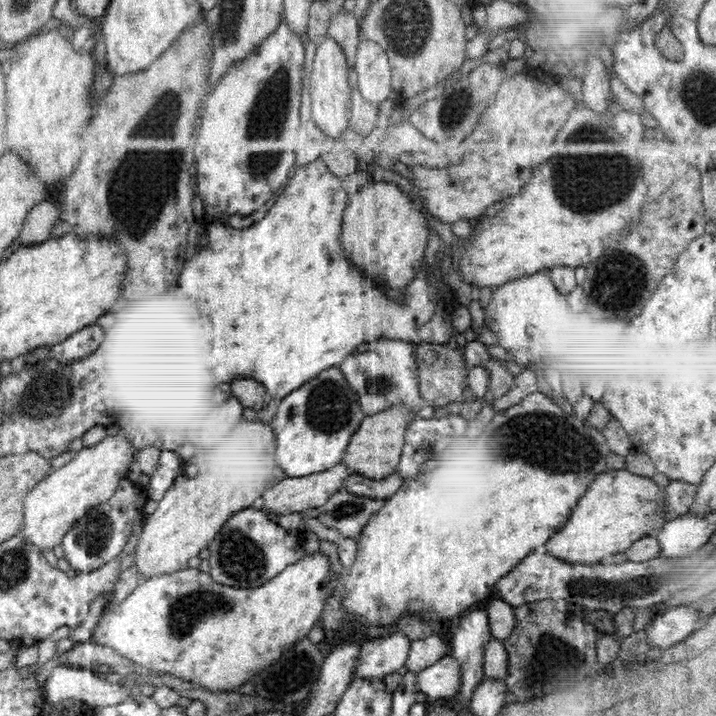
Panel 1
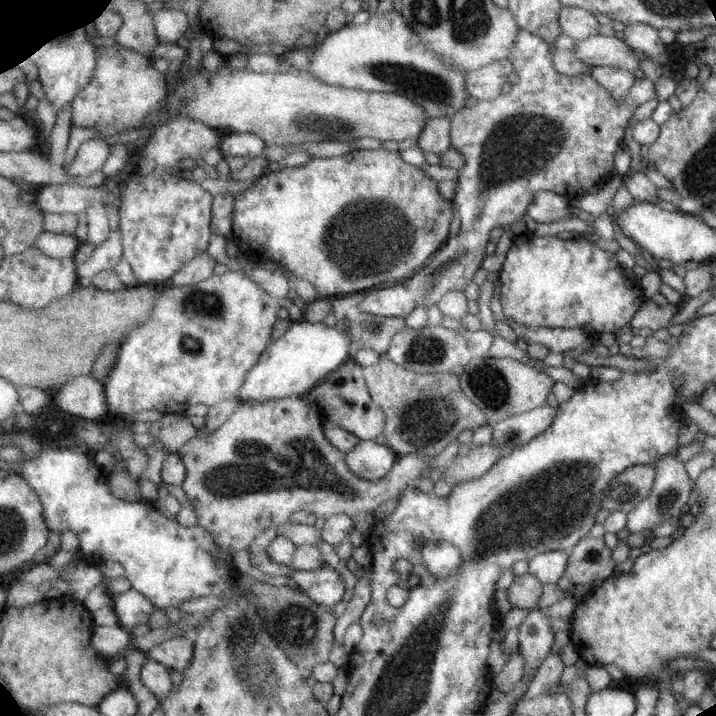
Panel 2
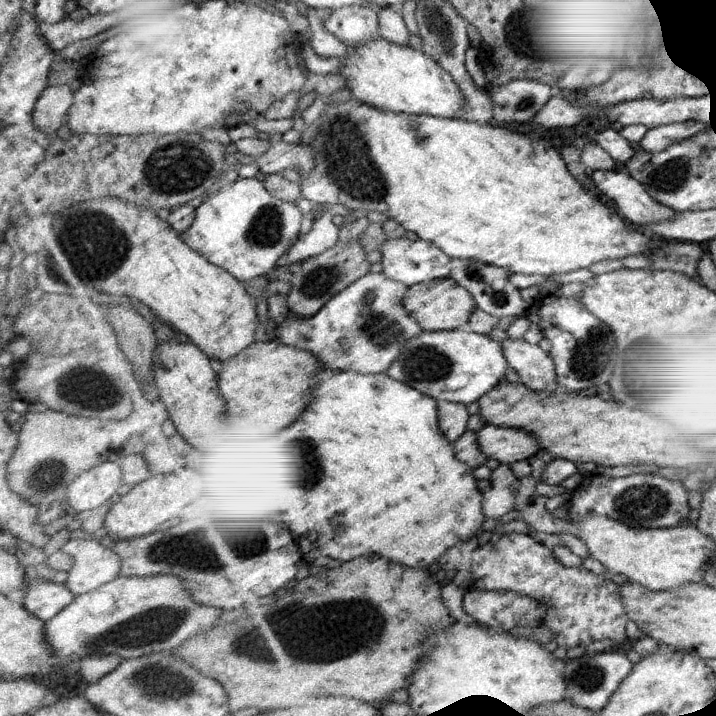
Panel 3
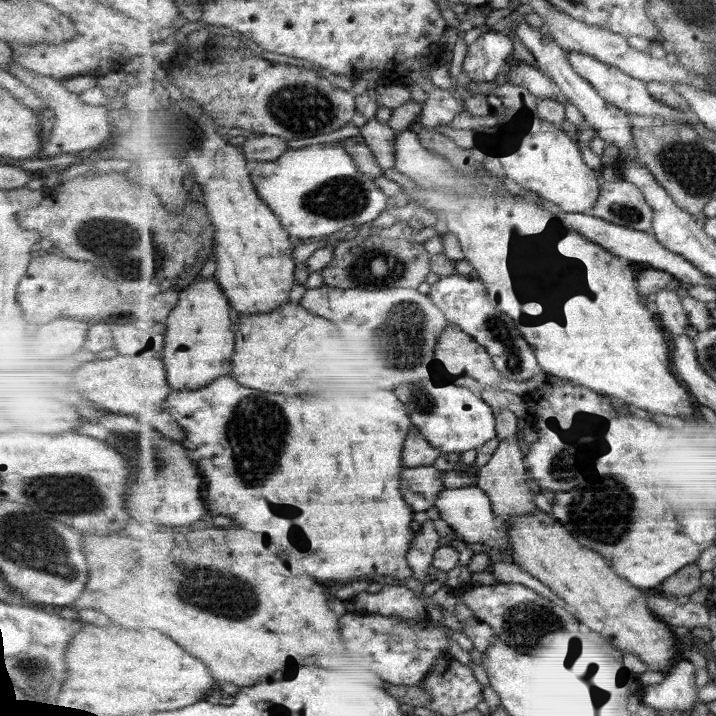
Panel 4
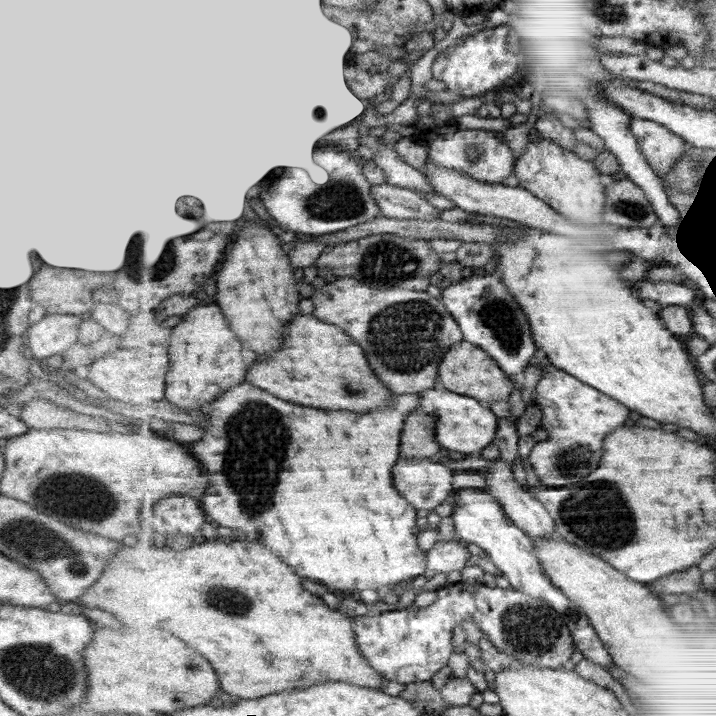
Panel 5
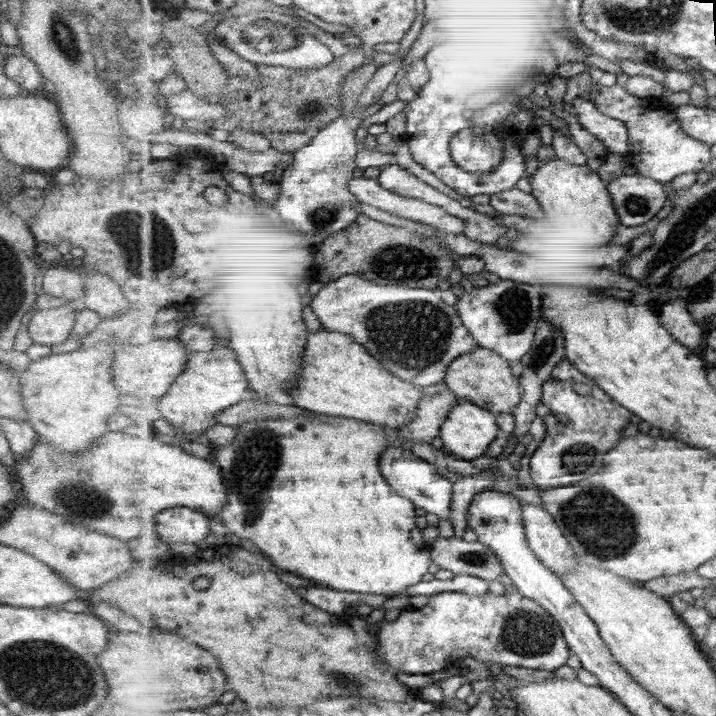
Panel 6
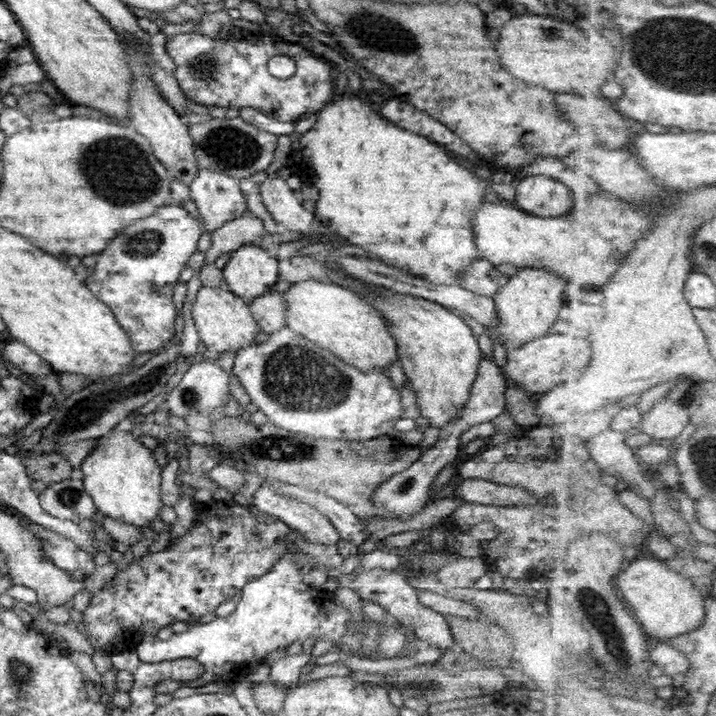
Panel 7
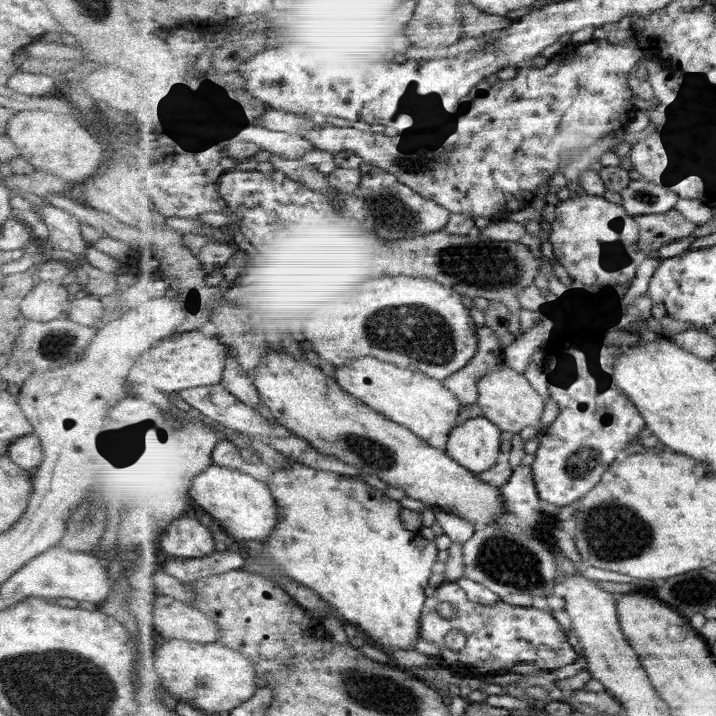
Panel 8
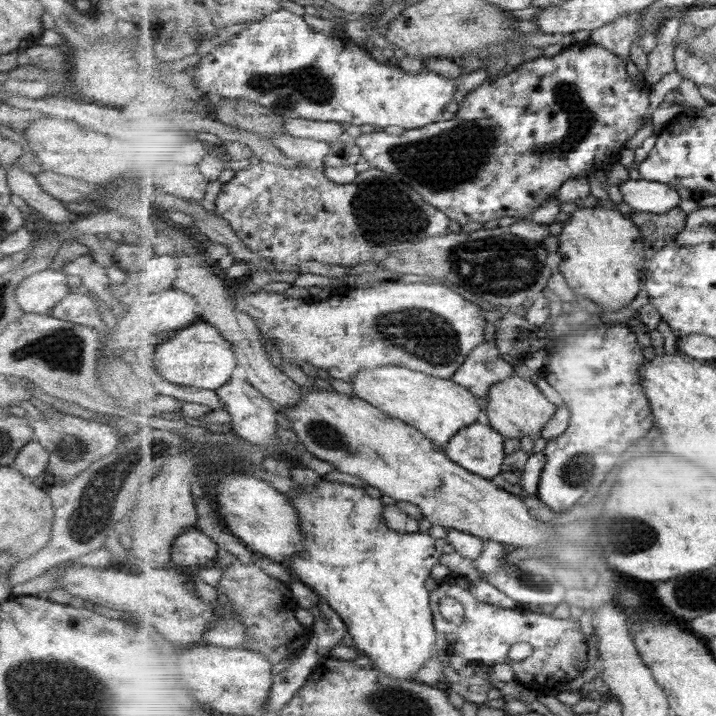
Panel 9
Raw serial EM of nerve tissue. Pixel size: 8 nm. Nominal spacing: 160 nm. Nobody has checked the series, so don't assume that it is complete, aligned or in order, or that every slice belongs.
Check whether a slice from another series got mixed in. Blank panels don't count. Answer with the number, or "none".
2

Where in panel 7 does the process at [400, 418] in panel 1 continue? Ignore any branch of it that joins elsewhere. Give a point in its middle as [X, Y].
[223, 321]

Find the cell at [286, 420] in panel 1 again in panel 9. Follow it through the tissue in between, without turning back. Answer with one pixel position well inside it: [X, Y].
[479, 448]

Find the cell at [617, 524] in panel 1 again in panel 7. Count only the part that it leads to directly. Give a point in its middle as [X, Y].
[122, 477]

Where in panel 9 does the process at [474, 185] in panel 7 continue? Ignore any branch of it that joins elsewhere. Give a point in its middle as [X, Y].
[374, 577]

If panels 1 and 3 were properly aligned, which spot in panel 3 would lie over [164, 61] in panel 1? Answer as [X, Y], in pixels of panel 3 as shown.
[195, 673]

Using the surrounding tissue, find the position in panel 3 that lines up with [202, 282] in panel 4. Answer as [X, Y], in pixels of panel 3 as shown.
[185, 367]

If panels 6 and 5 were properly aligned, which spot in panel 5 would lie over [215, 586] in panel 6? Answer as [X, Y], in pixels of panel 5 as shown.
[215, 586]

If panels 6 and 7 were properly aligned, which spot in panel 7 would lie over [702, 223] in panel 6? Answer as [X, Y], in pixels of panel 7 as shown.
[6, 471]

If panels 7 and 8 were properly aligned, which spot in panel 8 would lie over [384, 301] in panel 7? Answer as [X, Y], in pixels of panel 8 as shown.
[336, 416]

